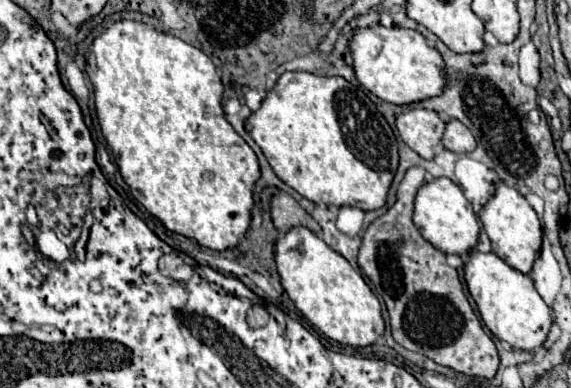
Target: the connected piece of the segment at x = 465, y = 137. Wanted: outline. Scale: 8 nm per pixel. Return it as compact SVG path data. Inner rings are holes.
M452 119L446 125L446 133L442 137L442 145L448 151L454 151L454 153L470 153L470 151L476 149L476 139L472 137L472 133L468 131L466 125L462 125L460 121Z

